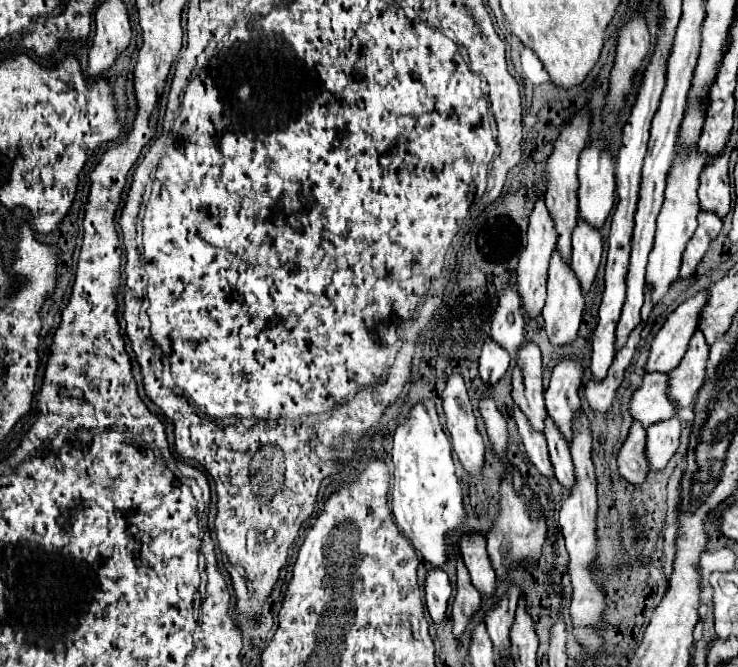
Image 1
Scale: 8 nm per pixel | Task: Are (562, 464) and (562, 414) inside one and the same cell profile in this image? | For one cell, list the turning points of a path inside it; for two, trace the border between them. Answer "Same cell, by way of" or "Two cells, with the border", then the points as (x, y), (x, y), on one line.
Two cells, with the border (547, 414), (550, 415), (550, 418), (554, 421), (554, 424), (557, 424), (557, 427), (561, 430), (562, 436), (565, 436), (566, 440), (570, 442)

